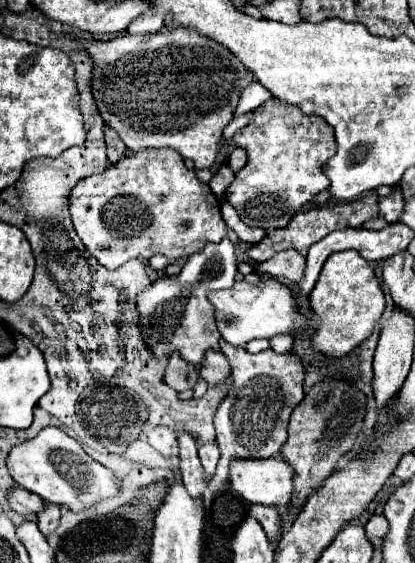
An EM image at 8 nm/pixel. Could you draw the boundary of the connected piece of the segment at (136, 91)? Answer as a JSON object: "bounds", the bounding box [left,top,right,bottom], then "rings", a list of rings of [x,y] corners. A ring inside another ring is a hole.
{"bounds":[84,28,254,168],"rings":[[[180,28],[144,36],[124,34],[108,42],[84,46],[96,62],[92,88],[98,110],[104,122],[118,132],[128,150],[136,152],[142,148],[174,148],[184,158],[190,158],[196,168],[210,168],[214,164],[222,130],[232,120],[240,92],[250,82],[254,82],[254,76],[234,54],[230,54],[224,46],[212,42],[210,38]],[[144,64],[152,64],[154,72],[144,72]]]}

